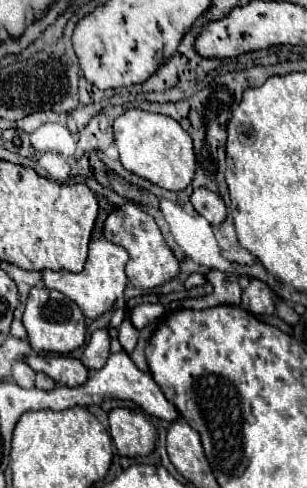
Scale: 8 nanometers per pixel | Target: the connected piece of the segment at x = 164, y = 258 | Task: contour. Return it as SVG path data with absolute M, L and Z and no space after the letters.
M132 202L110 212L110 216L104 222L104 238L114 244L120 244L130 254L130 260L126 264L126 276L140 290L150 290L154 286L162 286L164 282L176 278L180 272L178 260L172 254L172 250L168 248L166 240L162 238L162 232L158 228L158 224L154 222L154 218L150 214L142 212Z

